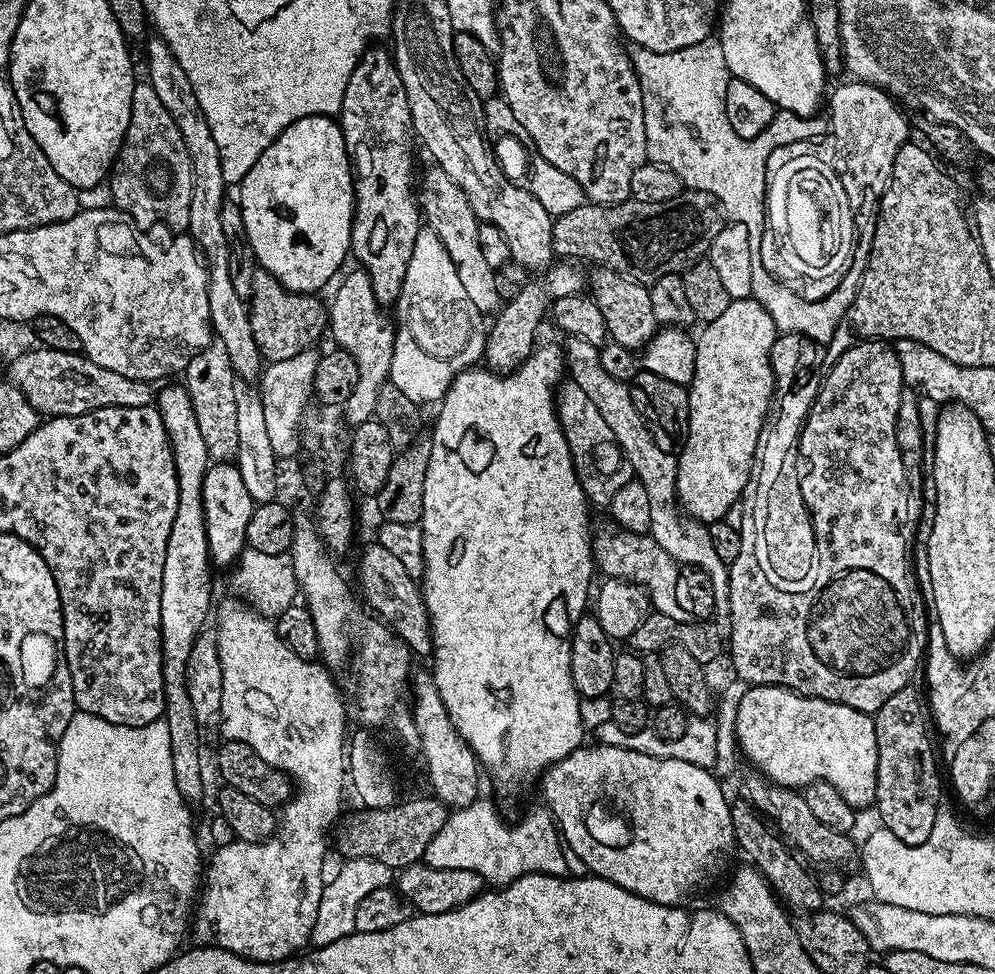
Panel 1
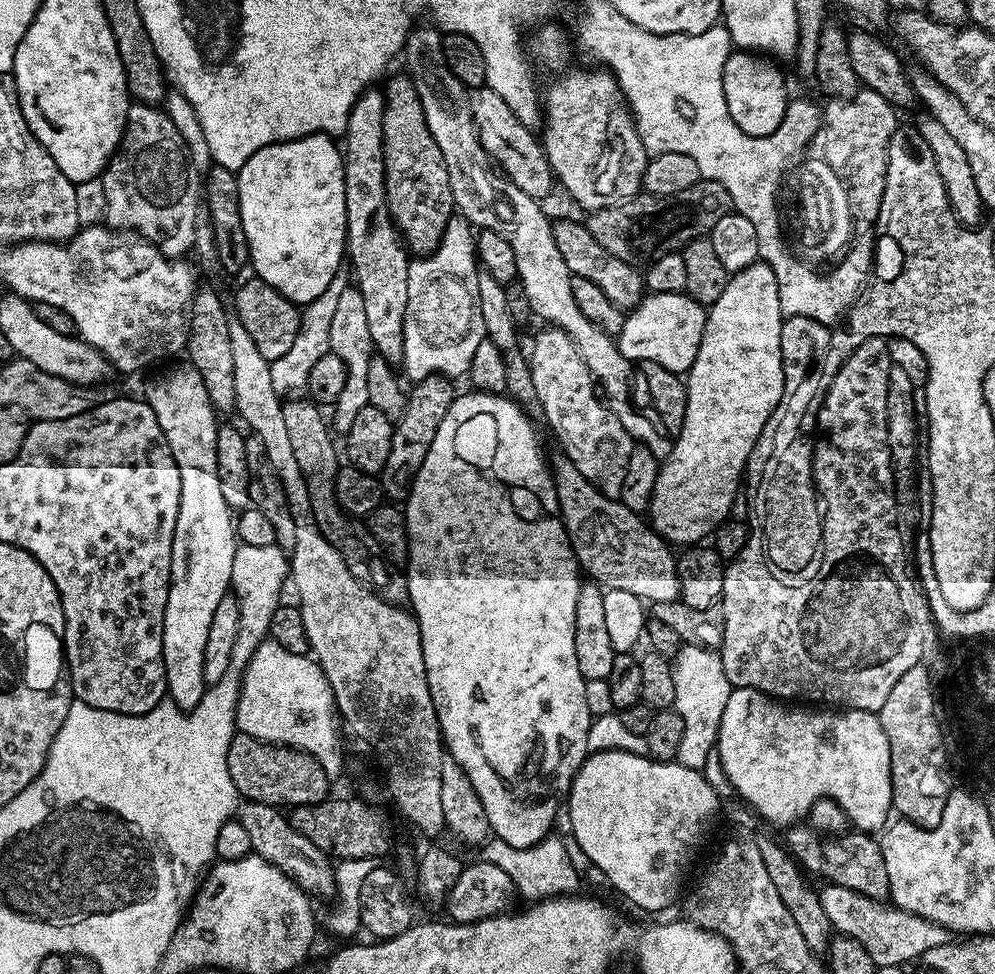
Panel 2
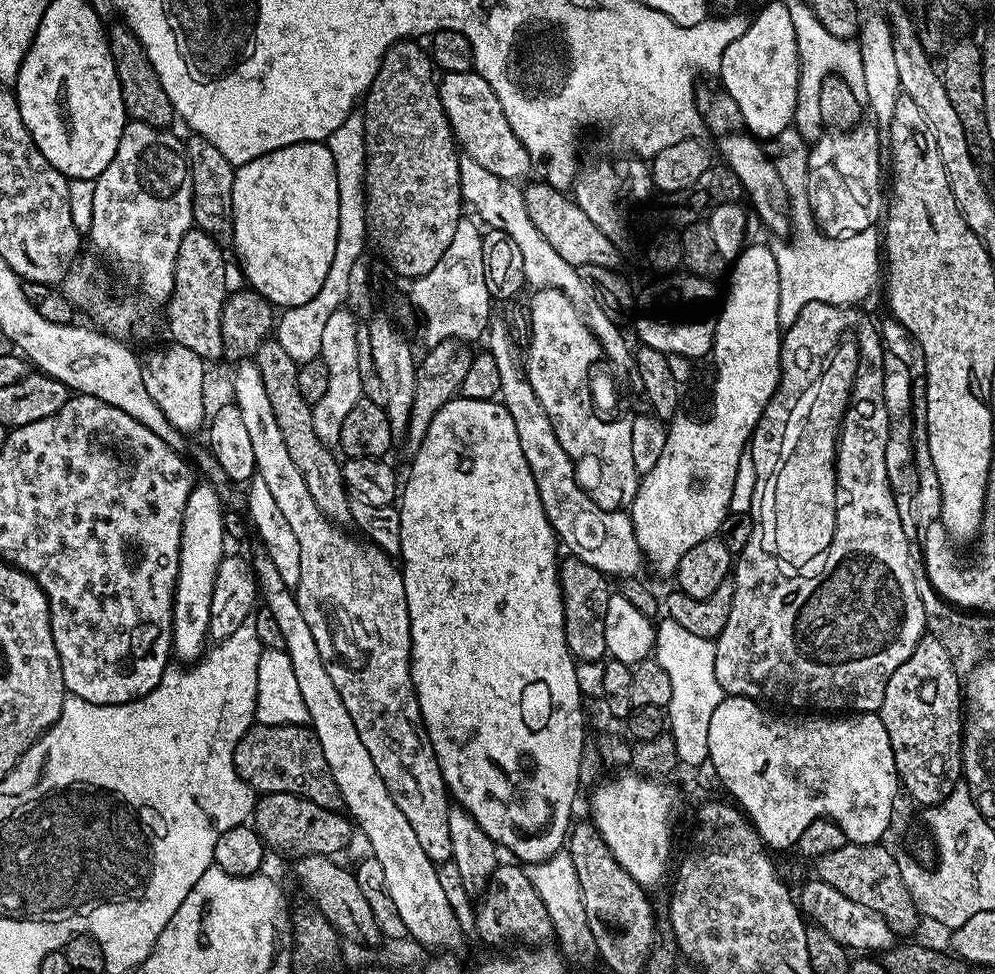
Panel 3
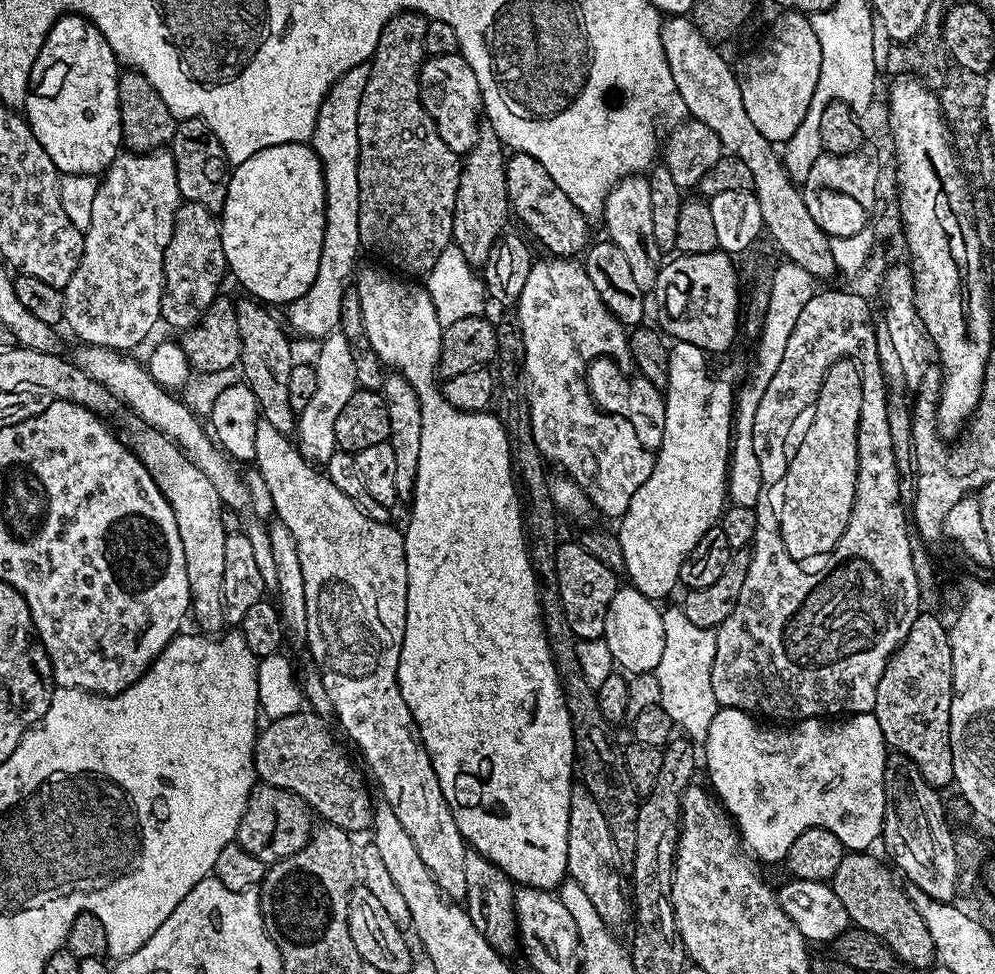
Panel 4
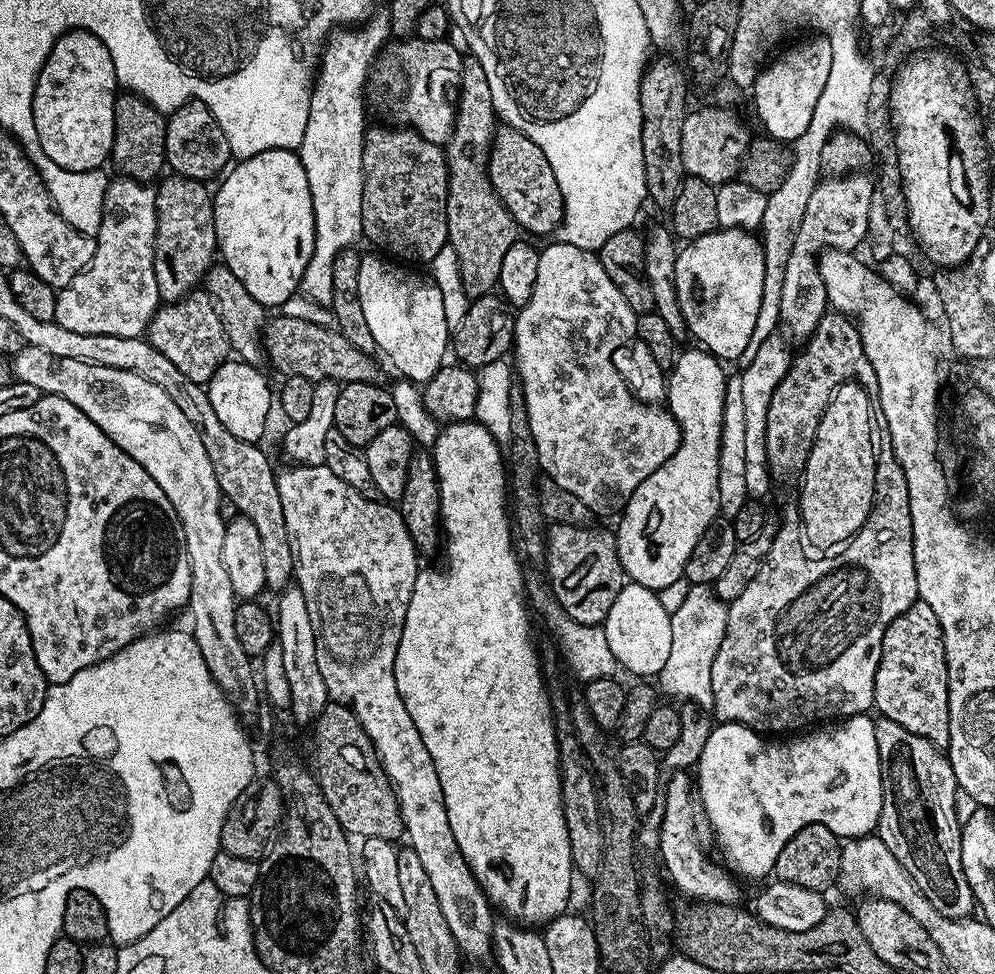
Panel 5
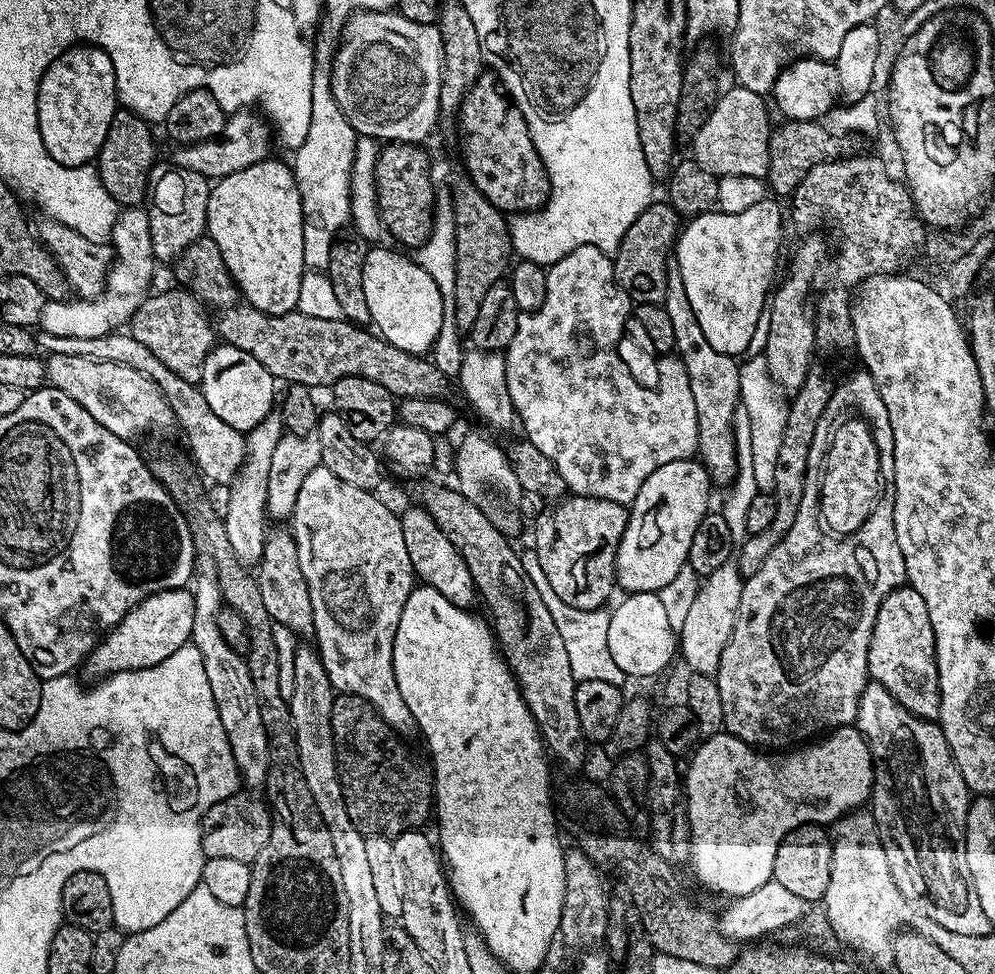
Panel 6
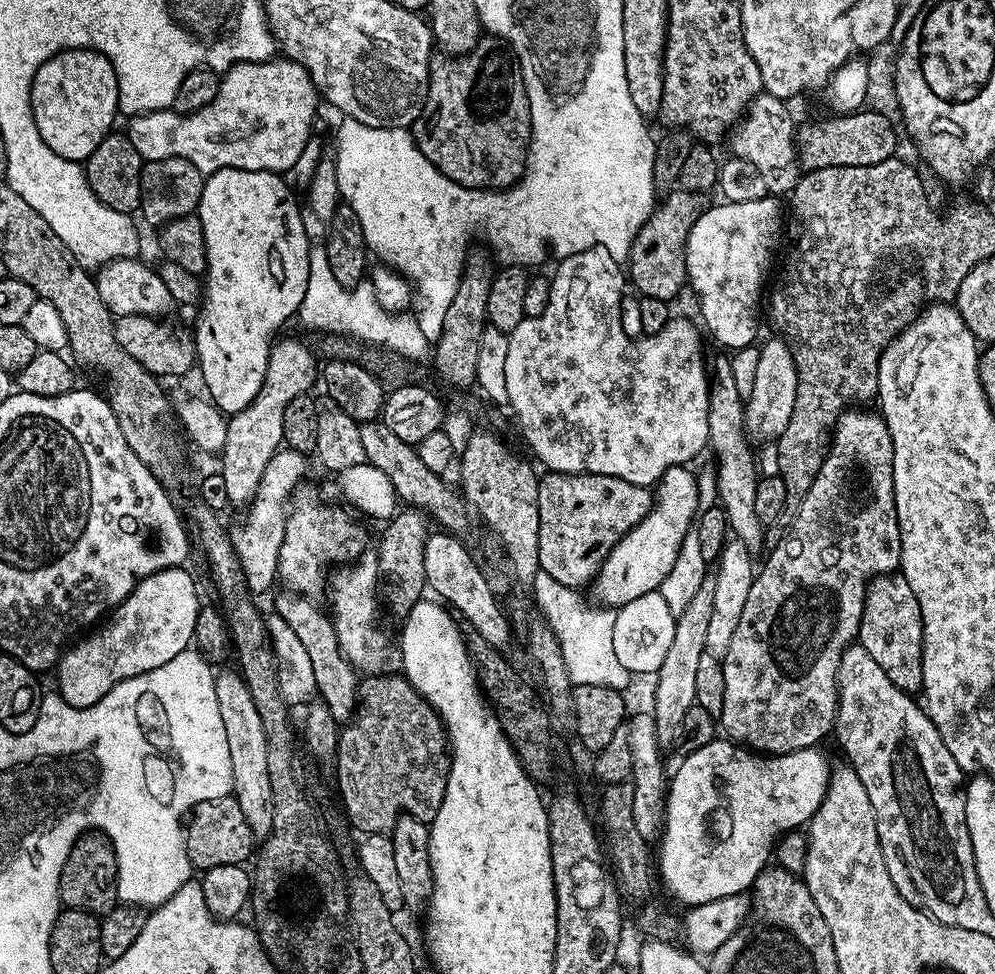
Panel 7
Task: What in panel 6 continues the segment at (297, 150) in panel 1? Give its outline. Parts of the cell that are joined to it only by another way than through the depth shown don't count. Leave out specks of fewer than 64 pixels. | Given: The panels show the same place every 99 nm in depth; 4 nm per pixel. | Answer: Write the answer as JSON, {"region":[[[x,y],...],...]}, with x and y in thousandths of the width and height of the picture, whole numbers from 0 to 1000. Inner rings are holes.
{"region":[[[270,162],[251,170],[247,175],[239,175],[230,181],[222,181],[212,190],[209,199],[209,232],[208,241],[219,248],[219,257],[223,257],[223,265],[227,265],[229,280],[235,285],[240,303],[244,305],[253,315],[263,318],[267,322],[287,322],[294,319],[301,310],[301,294],[304,292],[305,281],[308,278],[306,273],[306,262],[304,261],[304,207],[297,190],[297,180],[292,171],[281,164]]]}

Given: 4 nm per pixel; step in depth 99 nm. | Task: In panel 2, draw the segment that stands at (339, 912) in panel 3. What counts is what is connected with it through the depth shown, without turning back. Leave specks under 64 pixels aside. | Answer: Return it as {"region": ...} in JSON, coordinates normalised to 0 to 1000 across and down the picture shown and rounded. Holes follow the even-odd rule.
{"region":[[[245,821],[239,830],[239,843],[247,852],[251,860],[251,869],[256,878],[261,879],[267,885],[271,885],[283,897],[287,897],[311,921],[338,919],[335,880],[329,879],[312,860],[299,856],[299,852],[293,849],[290,839],[280,829],[275,826],[261,826],[255,822]]]}

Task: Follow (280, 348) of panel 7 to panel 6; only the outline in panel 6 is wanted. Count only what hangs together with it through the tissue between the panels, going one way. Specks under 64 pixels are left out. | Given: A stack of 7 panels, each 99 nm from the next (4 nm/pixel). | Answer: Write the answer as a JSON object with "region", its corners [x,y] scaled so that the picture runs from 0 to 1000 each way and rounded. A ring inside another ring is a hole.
{"region":[[[280,429],[264,431],[259,437],[247,445],[245,453],[245,476],[233,494],[231,524],[223,531],[227,540],[227,552],[231,552],[231,565],[246,581],[260,580],[265,564],[265,551],[271,541],[269,529],[269,492],[271,478],[275,474],[275,458],[279,458],[281,449],[286,447],[285,434]]]}

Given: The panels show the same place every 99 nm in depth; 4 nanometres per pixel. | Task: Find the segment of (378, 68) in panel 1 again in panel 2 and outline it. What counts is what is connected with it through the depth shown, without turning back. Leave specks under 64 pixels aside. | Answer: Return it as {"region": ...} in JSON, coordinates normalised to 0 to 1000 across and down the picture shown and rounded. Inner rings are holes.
{"region":[[[375,88],[356,105],[344,138],[348,187],[348,263],[354,267],[356,294],[364,302],[375,358],[395,376],[405,372],[405,328],[408,325],[409,277],[412,260],[389,211],[385,158],[386,95]]]}

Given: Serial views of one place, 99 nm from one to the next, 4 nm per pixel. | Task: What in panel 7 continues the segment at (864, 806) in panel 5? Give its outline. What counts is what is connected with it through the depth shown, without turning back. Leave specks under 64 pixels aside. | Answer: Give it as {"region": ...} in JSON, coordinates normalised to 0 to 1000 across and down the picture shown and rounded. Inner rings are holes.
{"region":[[[721,758],[714,761],[706,770],[697,770],[697,774],[686,777],[682,782],[683,790],[673,797],[671,807],[671,826],[667,833],[667,853],[661,863],[661,899],[667,902],[667,908],[687,927],[687,930],[698,930],[718,926],[722,922],[731,920],[742,920],[751,917],[759,908],[762,897],[773,886],[778,875],[778,868],[783,863],[785,857],[797,852],[804,852],[815,842],[816,837],[826,828],[828,816],[832,810],[832,798],[834,796],[834,783],[824,773],[823,767],[807,768],[801,772],[785,772],[783,774],[761,774],[731,758]]]}

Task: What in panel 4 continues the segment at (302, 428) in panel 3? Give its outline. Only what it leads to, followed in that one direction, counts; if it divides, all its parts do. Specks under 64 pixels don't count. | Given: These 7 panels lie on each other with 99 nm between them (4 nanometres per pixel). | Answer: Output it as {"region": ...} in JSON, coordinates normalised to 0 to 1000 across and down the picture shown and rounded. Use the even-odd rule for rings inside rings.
{"region":[[[253,306],[244,307],[236,309],[237,321],[239,322],[239,343],[241,344],[241,369],[239,373],[245,382],[244,393],[255,400],[255,409],[259,413],[264,431],[271,433],[271,437],[275,437],[275,441],[286,446],[296,445],[299,424],[291,417],[291,399],[288,398],[288,394],[291,393],[291,380],[295,373],[295,367],[293,367],[293,353],[289,350],[288,343],[285,342],[286,334],[284,332],[281,334],[269,321],[272,319],[264,311]]]}

